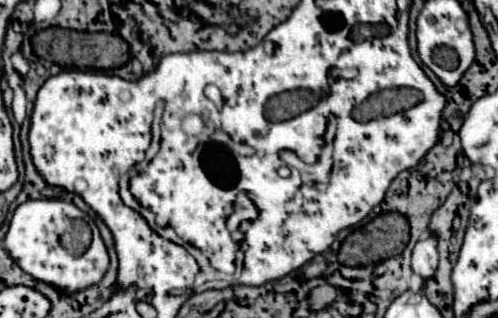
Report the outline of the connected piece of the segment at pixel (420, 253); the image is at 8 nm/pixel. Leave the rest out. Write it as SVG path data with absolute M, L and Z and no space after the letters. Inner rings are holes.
M429 234L419 240L411 254L411 270L420 274L421 278L433 278L438 267L439 252L437 252L437 236Z

